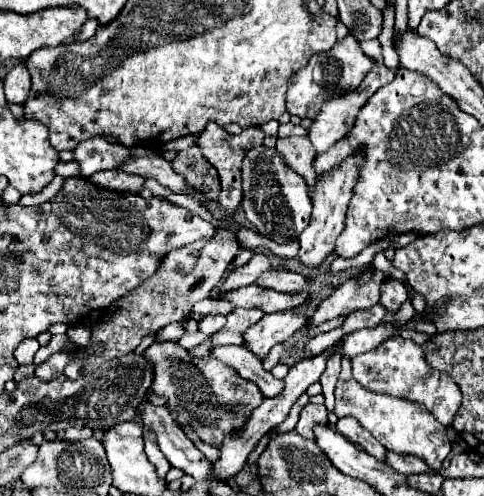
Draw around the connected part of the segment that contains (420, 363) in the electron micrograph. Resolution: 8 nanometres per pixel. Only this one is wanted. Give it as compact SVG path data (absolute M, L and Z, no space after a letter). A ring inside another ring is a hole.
M402 336L382 342L378 346L378 350L352 358L352 370L354 370L354 378L366 390L376 392L376 394L386 394L386 396L398 396L398 398L422 404L444 426L448 426L448 422L452 422L452 418L460 406L460 400L462 400L462 394L460 394L460 388L456 386L456 382L452 382L452 378L448 374L432 370L432 366L428 366L422 346L416 344L414 340L404 340ZM378 376L382 376L382 378L392 376L394 382L382 382L382 380L378 382Z

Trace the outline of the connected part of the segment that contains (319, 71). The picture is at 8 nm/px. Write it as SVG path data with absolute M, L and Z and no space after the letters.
M348 34L344 40L338 40L332 50L322 54L314 54L312 60L304 70L298 70L296 76L292 78L288 86L288 98L286 98L286 108L290 114L296 114L300 118L316 118L318 108L314 104L324 104L328 98L338 98L342 94L348 94L360 86L360 82L366 78L368 70L372 70L374 62L372 58L364 56L360 50L360 44L352 34Z

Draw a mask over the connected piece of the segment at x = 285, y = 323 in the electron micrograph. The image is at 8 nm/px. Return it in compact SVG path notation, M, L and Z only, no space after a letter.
M296 306L296 310L278 310L276 314L266 314L260 322L244 332L244 340L250 352L258 358L266 358L270 348L278 342L286 342L294 332L302 330L308 316L306 306Z

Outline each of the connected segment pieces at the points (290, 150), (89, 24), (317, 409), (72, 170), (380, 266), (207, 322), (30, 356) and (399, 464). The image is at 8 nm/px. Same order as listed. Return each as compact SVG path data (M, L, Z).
M288 136L288 138L278 138L276 150L284 156L286 164L296 170L308 184L308 188L314 188L316 172L312 170L312 160L316 156L316 150L312 148L308 136Z
M96 19L87 20L82 26L80 34L78 34L76 38L68 38L68 40L64 41L64 44L71 44L72 42L76 41L83 42L88 40L88 38L92 37L95 34L98 25L99 24Z
M308 402L304 408L302 408L302 412L300 412L300 420L298 420L298 424L296 424L296 432L298 434L302 434L304 438L314 438L312 436L312 426L316 424L316 422L324 422L324 424L328 424L328 410L326 410L326 406L324 404L312 404L312 402Z
M70 160L70 162L60 162L60 164L56 166L56 174L58 174L58 176L64 176L64 178L78 176L78 170L80 170L80 166L76 166L76 160Z
M376 252L376 254L374 254L372 266L374 266L376 270L388 270L388 274L392 274L392 276L394 276L394 278L398 278L398 280L402 280L402 278L404 278L404 274L402 274L400 270L396 270L396 266L386 258L386 254L384 254L384 252Z
M222 314L204 316L202 322L200 322L200 330L202 330L204 334L214 334L214 332L218 332L220 328L224 328L224 322L226 322L226 316L222 316Z
M35 338L22 341L14 352L14 356L20 365L33 363L34 356L40 345Z
M388 452L388 454L386 454L386 464L390 464L396 472L400 472L400 474L404 474L404 476L430 472L430 466L428 466L424 460L412 458L412 456L406 456L406 454Z

